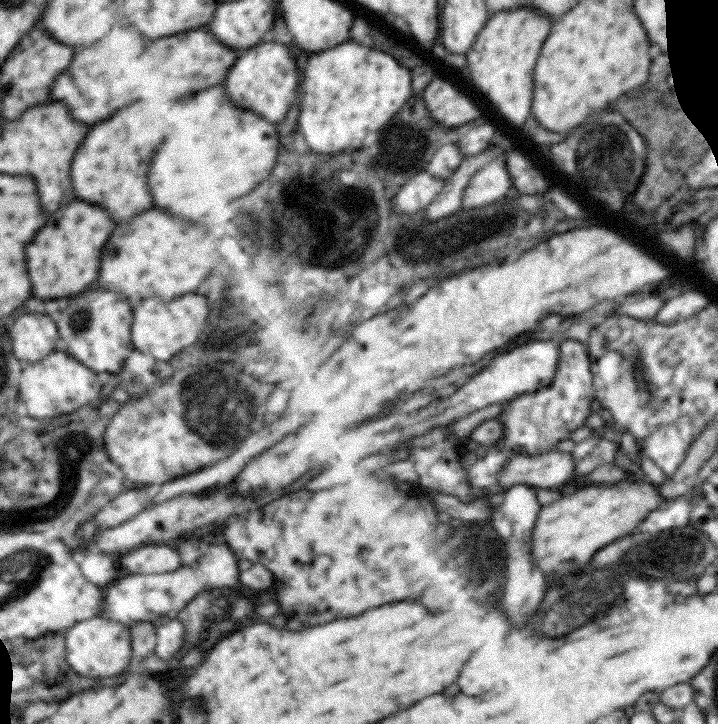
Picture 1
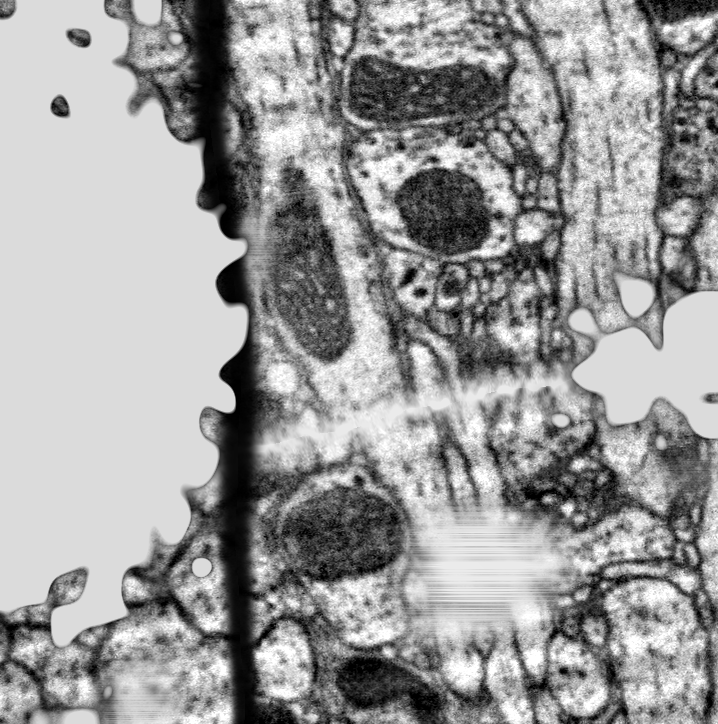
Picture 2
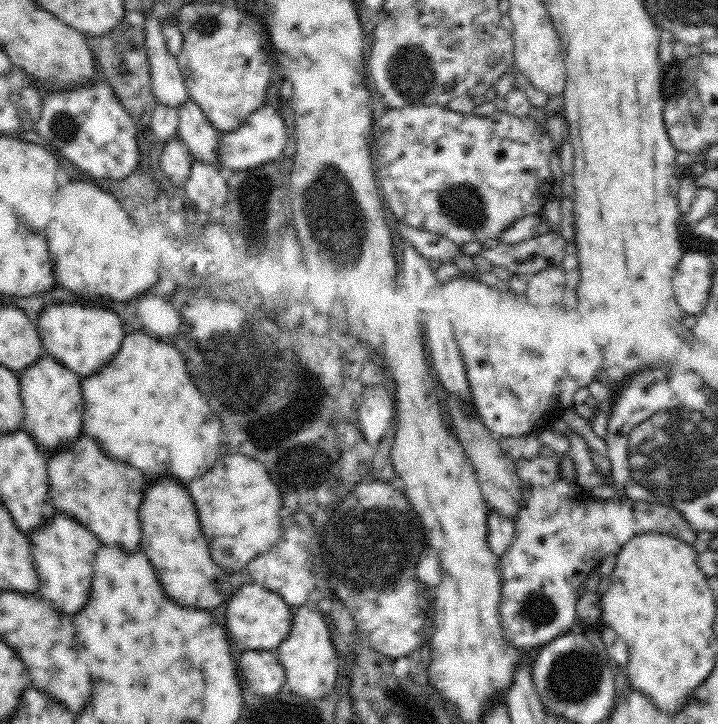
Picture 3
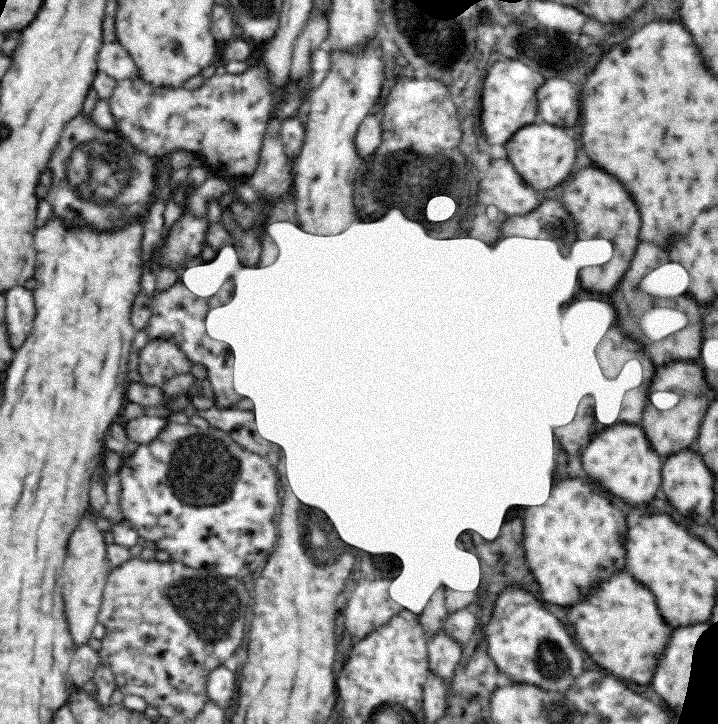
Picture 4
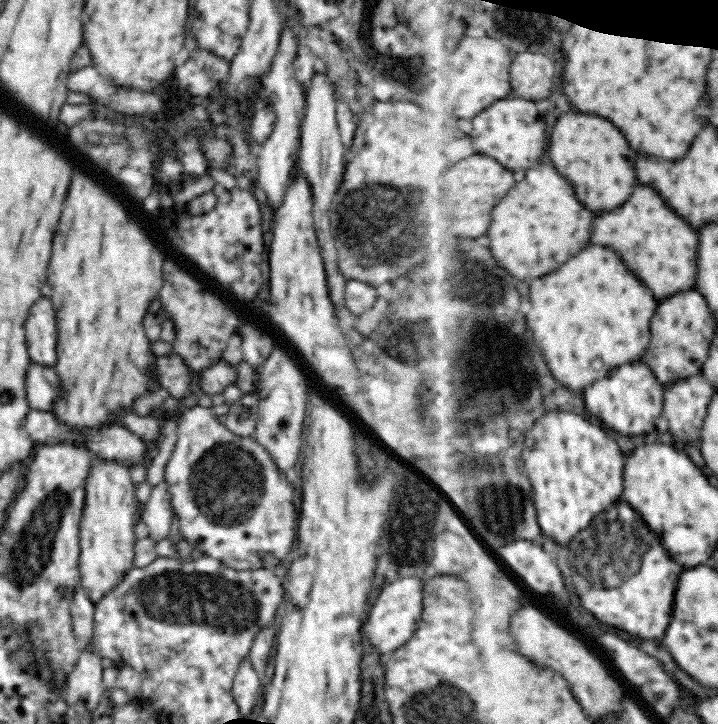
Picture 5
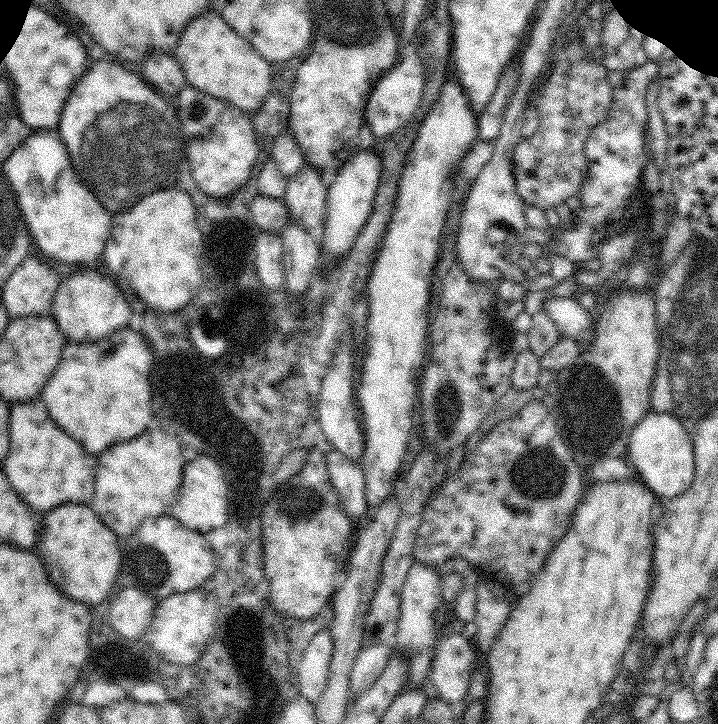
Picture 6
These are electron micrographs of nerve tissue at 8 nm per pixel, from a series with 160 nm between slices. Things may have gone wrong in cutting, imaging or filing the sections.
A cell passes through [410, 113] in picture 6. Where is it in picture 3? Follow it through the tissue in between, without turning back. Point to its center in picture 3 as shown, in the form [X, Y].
[263, 137]

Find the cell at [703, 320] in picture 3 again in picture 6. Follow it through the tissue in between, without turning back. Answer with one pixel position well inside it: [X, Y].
[571, 318]

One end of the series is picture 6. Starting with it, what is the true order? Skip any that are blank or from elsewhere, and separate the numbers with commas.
6, 1, 5, 2, 4, 3

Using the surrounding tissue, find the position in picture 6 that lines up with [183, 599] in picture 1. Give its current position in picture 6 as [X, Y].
[430, 652]

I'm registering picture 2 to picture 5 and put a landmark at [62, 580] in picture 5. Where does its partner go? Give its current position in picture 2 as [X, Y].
[580, 86]

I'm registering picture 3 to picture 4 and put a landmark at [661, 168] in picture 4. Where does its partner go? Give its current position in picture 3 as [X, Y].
[145, 646]

